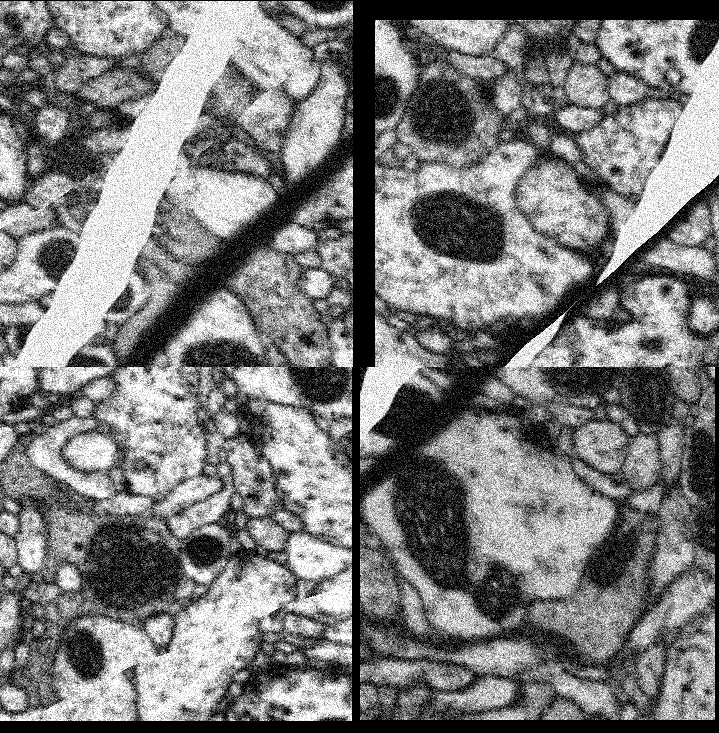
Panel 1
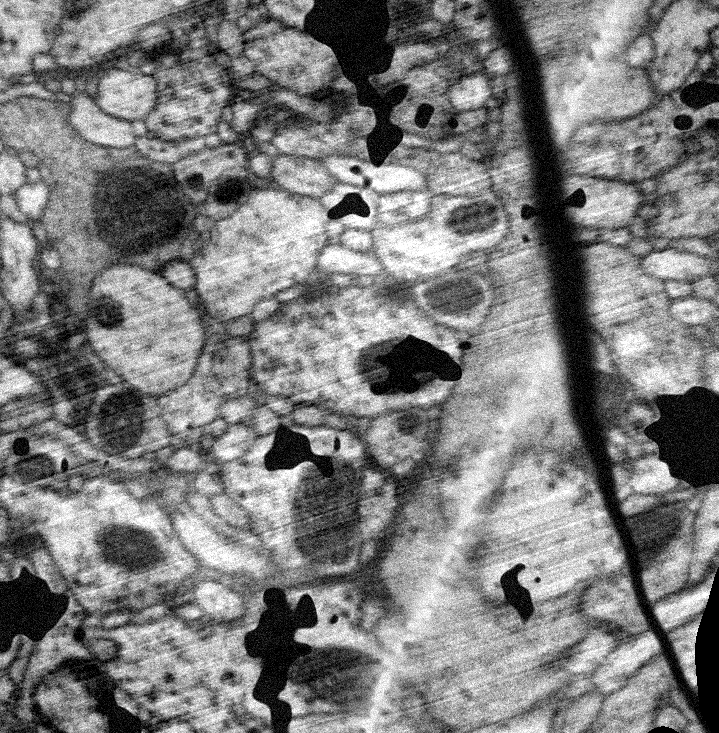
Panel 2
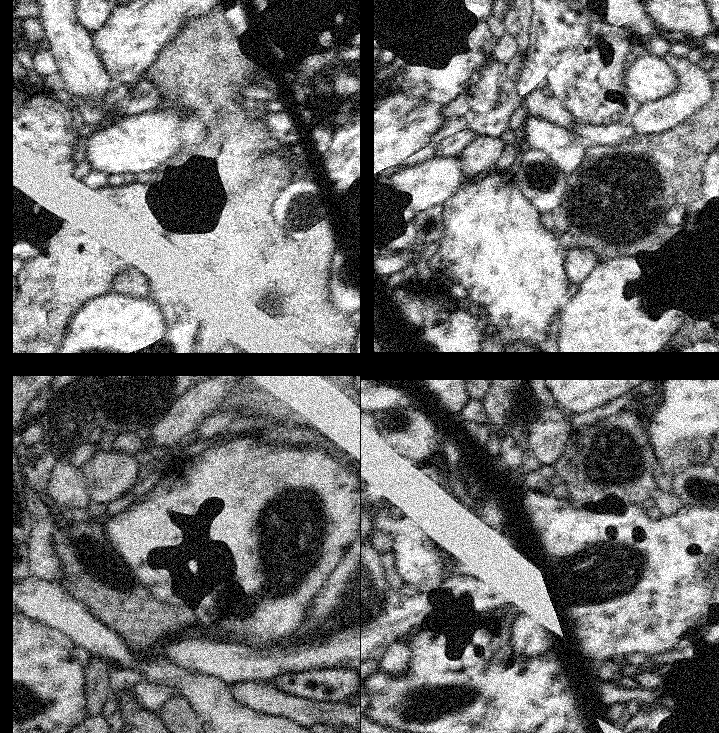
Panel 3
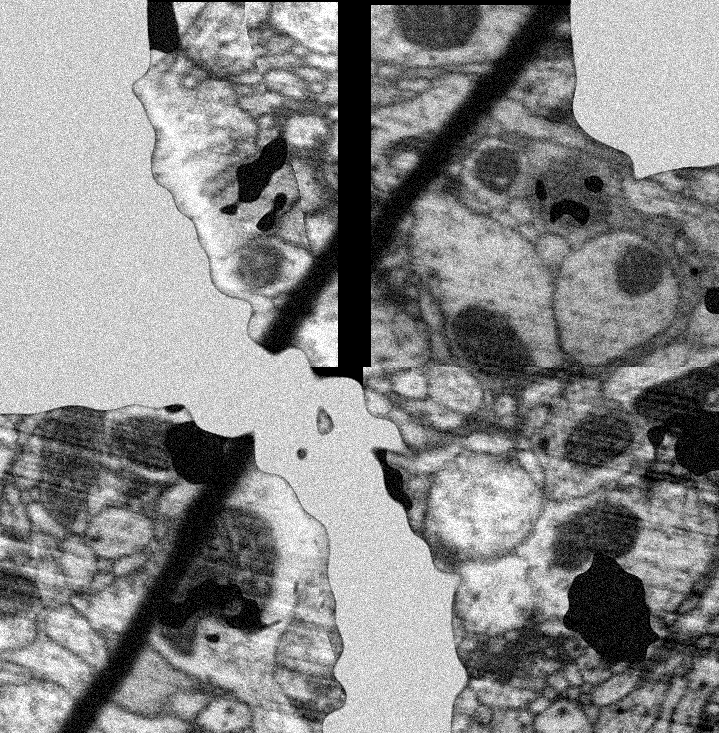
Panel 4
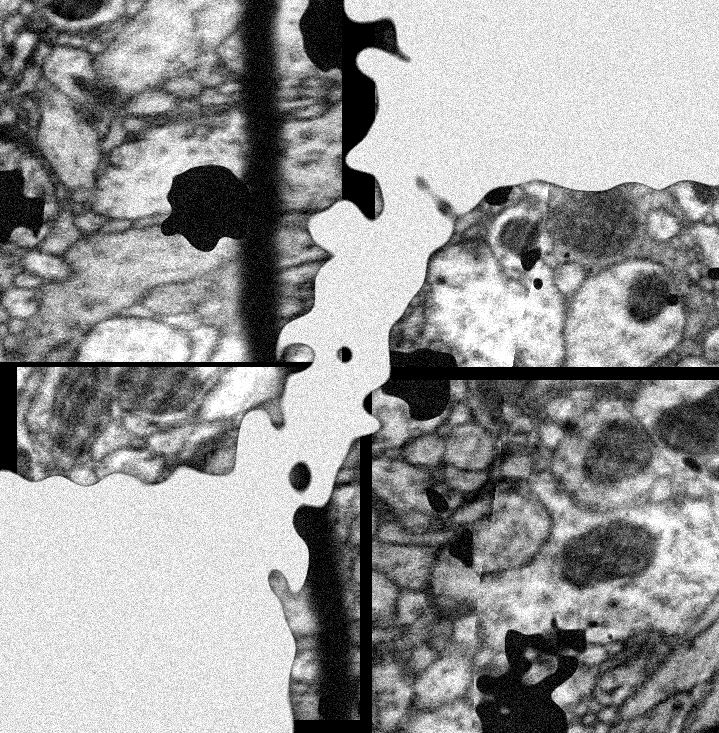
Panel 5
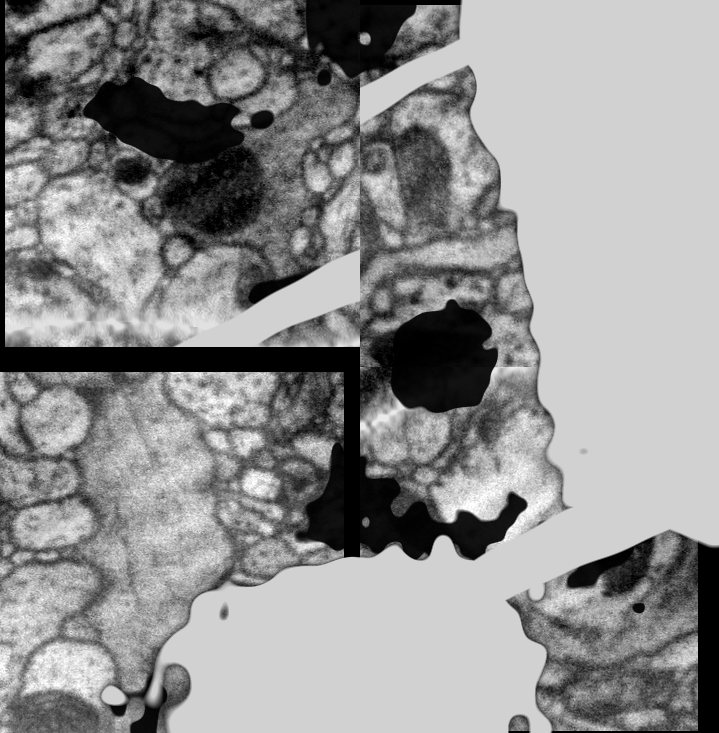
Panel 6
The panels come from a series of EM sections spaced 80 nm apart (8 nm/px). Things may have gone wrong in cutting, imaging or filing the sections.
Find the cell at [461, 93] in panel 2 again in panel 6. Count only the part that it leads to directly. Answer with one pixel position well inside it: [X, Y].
[267, 486]

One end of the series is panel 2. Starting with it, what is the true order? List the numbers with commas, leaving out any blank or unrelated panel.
2, 6, 3, 1, 5, 4

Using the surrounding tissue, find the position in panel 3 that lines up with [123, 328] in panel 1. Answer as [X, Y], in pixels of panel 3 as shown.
[321, 230]

